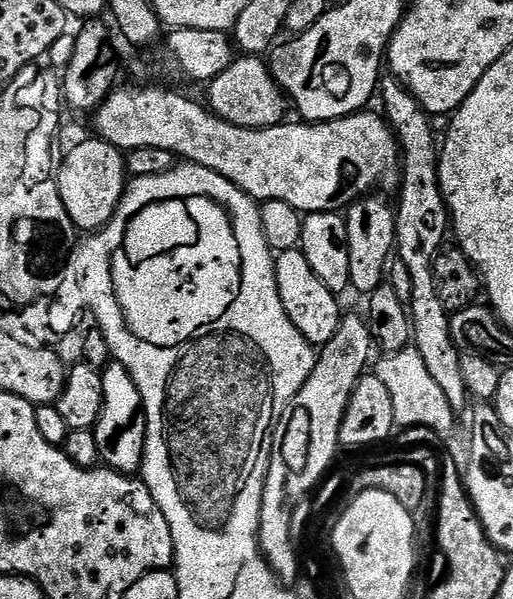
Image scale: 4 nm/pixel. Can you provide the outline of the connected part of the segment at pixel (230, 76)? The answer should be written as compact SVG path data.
M241 55L207 85L206 104L215 116L243 128L269 128L285 123L286 97L279 82L272 77L271 67L262 61L259 55Z

